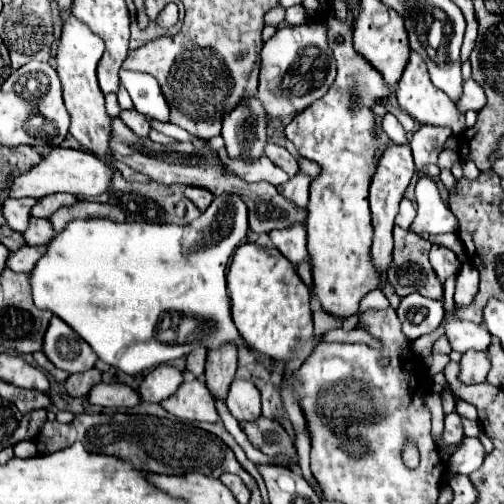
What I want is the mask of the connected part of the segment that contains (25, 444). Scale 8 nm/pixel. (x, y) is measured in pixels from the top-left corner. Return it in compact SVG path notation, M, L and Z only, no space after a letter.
M21 441L21 443L17 443L13 447L13 451L15 451L17 457L33 457L33 455L37 455L37 447L35 447L33 441Z

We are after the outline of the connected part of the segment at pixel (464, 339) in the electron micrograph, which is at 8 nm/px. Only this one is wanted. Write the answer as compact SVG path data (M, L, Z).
M453 275L443 285L443 289L445 289L445 295L443 295L445 337L449 339L449 345L453 351L459 351L459 353L465 353L471 349L485 351L485 347L489 347L489 343L491 343L491 335L489 335L489 331L485 331L485 325L475 325L471 321L461 321L455 317L455 311L453 311L455 281L456 275Z

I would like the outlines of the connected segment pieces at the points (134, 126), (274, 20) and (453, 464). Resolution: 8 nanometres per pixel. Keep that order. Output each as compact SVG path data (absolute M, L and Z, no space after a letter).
M135 109L129 111L121 111L121 121L139 137L149 137L149 119L141 113L137 113Z
M275 7L269 13L265 13L265 25L273 25L279 27L279 23L285 19L285 9L283 7Z
M465 437L463 443L455 449L455 453L449 459L449 469L453 473L463 473L463 475L471 475L475 469L481 467L485 457L483 445L479 439L471 439Z

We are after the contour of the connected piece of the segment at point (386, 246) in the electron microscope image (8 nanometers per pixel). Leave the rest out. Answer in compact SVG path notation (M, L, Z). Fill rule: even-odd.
M389 145L377 165L377 171L371 179L371 187L369 187L369 205L371 205L371 217L373 217L373 245L371 245L371 263L373 269L379 273L379 277L383 277L391 263L393 263L393 219L399 211L399 203L403 199L403 193L411 181L415 173L415 163L409 151L409 145Z

